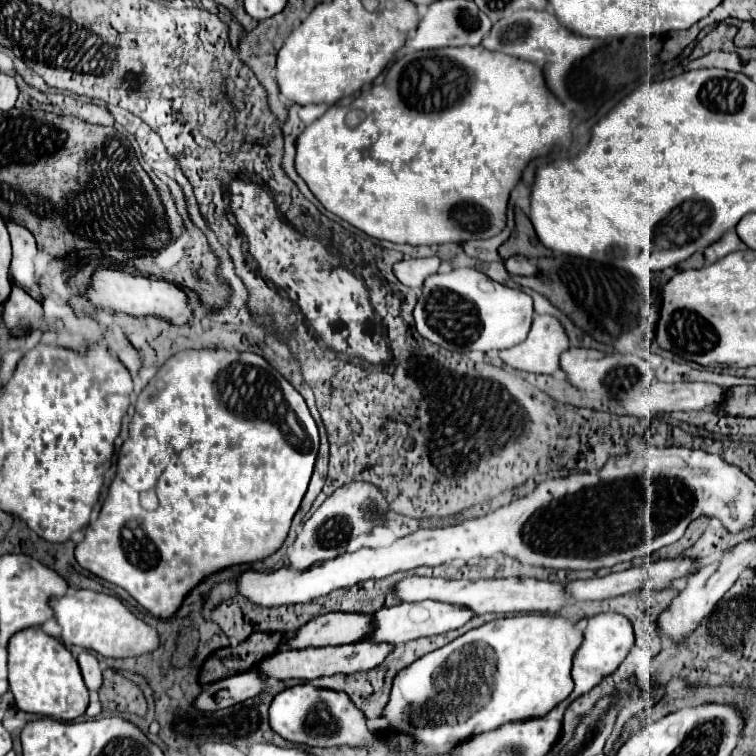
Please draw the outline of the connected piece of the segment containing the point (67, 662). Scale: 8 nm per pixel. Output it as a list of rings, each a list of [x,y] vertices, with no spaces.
[[[39,627],[19,631],[9,639],[8,668],[9,691],[21,711],[57,721],[73,721],[85,713],[89,705],[89,689],[83,683],[75,657],[59,639],[43,633]]]

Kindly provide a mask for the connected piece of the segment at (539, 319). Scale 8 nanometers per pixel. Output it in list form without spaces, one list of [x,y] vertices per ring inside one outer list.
[[[533,315],[527,339],[515,347],[499,351],[505,365],[529,373],[555,373],[559,357],[569,349],[569,339],[561,323],[551,315]]]

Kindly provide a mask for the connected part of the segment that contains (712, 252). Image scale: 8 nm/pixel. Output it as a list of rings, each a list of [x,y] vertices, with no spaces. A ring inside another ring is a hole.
[[[727,231],[717,243],[713,243],[713,245],[709,245],[707,249],[705,249],[705,263],[709,265],[709,263],[715,263],[717,259],[721,259],[721,257],[725,257],[727,253],[733,253],[733,251],[739,251],[739,249],[745,249],[747,245],[737,237],[737,233],[735,231]]]

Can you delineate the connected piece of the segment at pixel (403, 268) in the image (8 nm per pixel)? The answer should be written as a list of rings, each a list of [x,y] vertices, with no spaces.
[[[439,257],[403,259],[403,261],[399,261],[399,263],[393,265],[393,273],[395,273],[395,277],[397,277],[403,285],[415,289],[415,287],[421,287],[423,281],[425,281],[429,275],[437,273],[439,263],[441,263]]]

